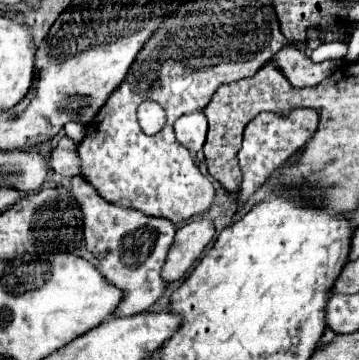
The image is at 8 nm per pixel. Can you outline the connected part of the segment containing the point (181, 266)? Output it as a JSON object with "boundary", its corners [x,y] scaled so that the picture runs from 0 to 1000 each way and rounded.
{"boundary":[[[535,614],[490,642],[485,675],[468,697],[468,719],[457,731],[457,781],[485,786],[513,775],[518,753],[552,725],[574,681],[596,658],[591,614]]]}

